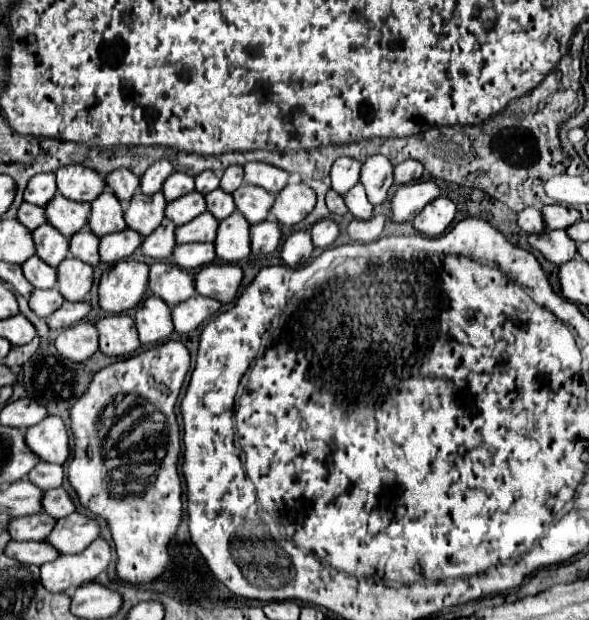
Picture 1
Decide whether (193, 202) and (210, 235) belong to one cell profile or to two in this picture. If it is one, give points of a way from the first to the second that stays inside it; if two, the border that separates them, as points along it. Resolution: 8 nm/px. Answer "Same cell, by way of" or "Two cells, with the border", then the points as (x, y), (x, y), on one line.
Two cells, with the border (176, 227), (179, 227), (180, 225), (185, 225), (186, 223), (192, 221), (192, 219), (198, 217), (200, 213), (206, 212)

